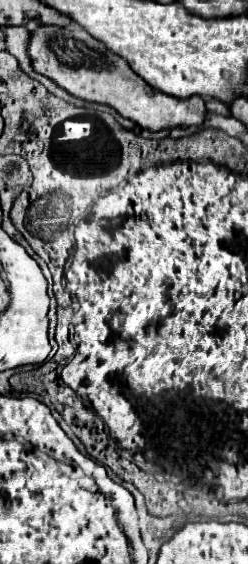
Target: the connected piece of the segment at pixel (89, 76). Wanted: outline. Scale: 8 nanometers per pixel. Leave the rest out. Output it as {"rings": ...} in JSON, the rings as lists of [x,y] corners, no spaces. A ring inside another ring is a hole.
{"rings":[[[79,24],[71,28],[37,26],[31,32],[29,54],[37,72],[45,74],[73,96],[107,104],[115,108],[123,118],[139,124],[145,130],[159,132],[177,126],[201,126],[205,122],[207,108],[201,96],[181,100],[159,90],[155,92],[155,88],[145,84],[145,80],[141,80],[141,76],[137,76],[121,56],[109,52],[105,44],[89,36],[89,32],[85,32]]]}

